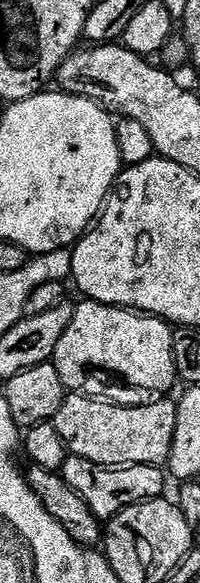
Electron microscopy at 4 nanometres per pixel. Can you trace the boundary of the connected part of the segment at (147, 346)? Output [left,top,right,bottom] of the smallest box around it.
[52,299,178,395]

